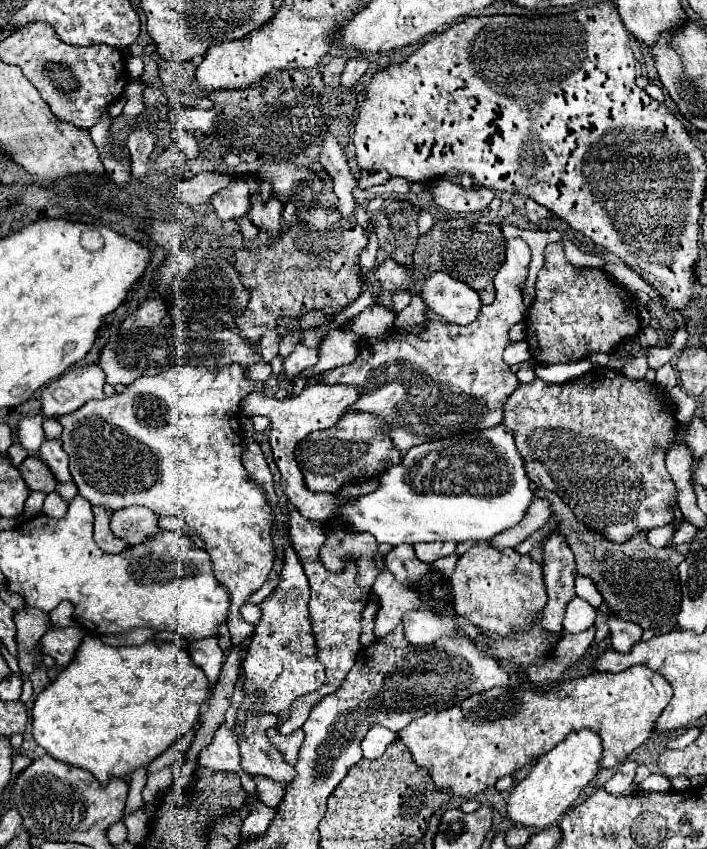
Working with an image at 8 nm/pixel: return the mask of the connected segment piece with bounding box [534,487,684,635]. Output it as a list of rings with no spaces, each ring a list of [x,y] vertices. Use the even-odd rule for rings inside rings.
[[[536,487],[534,495],[550,503],[550,517],[558,523],[556,533],[566,537],[568,547],[572,549],[576,559],[576,571],[596,583],[598,591],[604,597],[604,603],[610,605],[612,615],[624,621],[632,621],[644,631],[654,629],[658,635],[674,631],[682,599],[676,569],[684,555],[680,555],[672,547],[652,547],[646,541],[646,533],[636,533],[626,543],[614,545],[612,541],[602,539],[604,535],[596,535],[594,531],[588,531],[582,523],[576,523],[576,517],[572,515],[570,507],[556,493]]]

